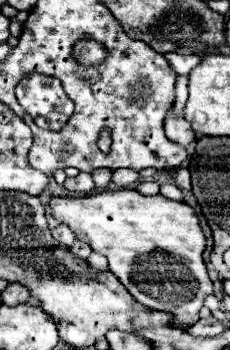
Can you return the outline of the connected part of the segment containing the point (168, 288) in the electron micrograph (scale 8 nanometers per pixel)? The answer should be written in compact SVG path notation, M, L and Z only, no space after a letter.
M114 190L114 192L92 192L83 197L50 196L48 208L52 216L72 228L78 240L90 244L92 252L108 258L110 272L126 286L126 290L146 308L162 310L174 316L176 328L188 328L198 322L198 312L204 306L206 296L212 294L212 280L208 278L202 252L206 248L206 238L202 234L198 216L186 202L168 200L162 194L144 196L138 190Z

